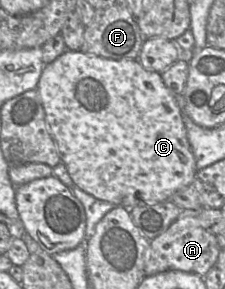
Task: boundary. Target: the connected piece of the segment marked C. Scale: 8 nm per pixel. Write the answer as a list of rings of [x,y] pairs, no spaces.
[[[67,49],[53,62],[44,65],[37,91],[42,100],[48,130],[56,143],[61,161],[65,164],[74,184],[84,192],[129,211],[137,205],[153,205],[166,201],[177,190],[192,185],[197,173],[195,157],[175,95],[165,86],[161,73],[146,70],[137,59],[113,60],[86,54],[81,50]]]

